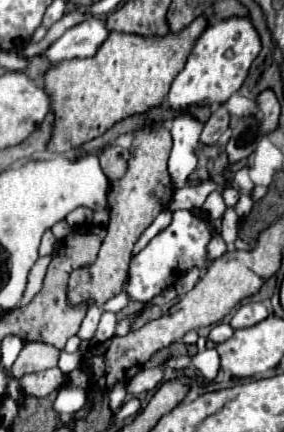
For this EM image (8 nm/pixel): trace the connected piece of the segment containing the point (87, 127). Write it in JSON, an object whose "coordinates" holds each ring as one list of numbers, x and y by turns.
{"coordinates":[[197,17,181,33,165,37,141,37,111,31,105,43,99,47,97,55,61,61,49,67,43,75,43,81,45,91,51,99,51,111,55,115,55,121,47,151,71,151,103,135,117,121,161,105,171,81,185,67,185,59,205,27,205,17]]}

